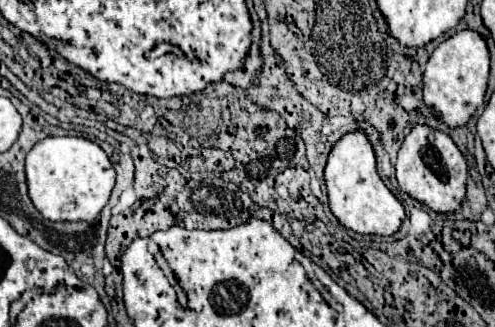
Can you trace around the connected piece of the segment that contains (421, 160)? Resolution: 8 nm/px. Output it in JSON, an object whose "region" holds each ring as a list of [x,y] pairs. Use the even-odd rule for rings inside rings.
{"region":[[[415,125],[403,139],[397,157],[397,183],[401,191],[437,213],[457,213],[465,199],[467,163],[449,135],[427,125]]]}

